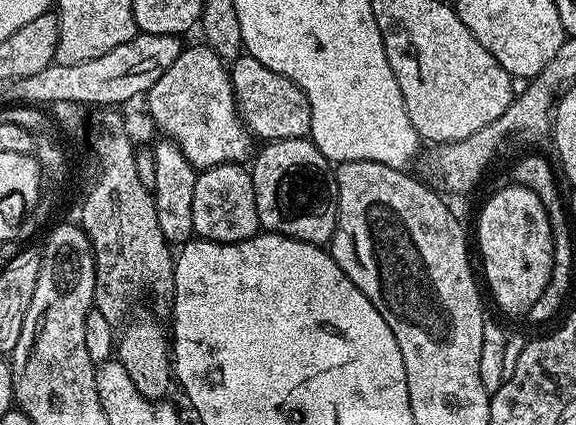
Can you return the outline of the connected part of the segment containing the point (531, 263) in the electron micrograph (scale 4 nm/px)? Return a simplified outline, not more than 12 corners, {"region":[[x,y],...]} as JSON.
{"region":[[529,188],[484,204],[476,240],[496,304],[523,317],[552,273],[552,227]]}

